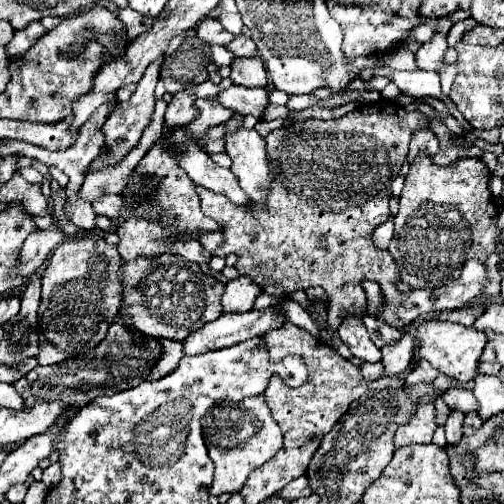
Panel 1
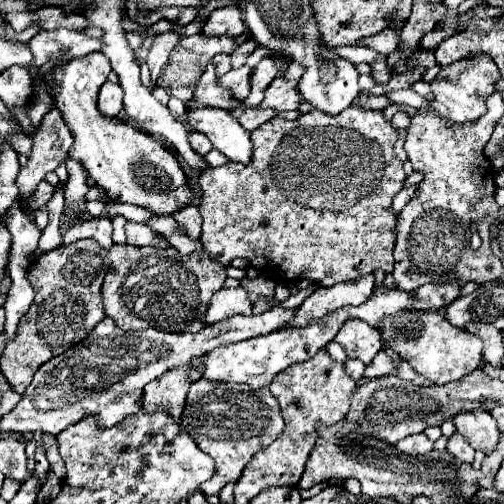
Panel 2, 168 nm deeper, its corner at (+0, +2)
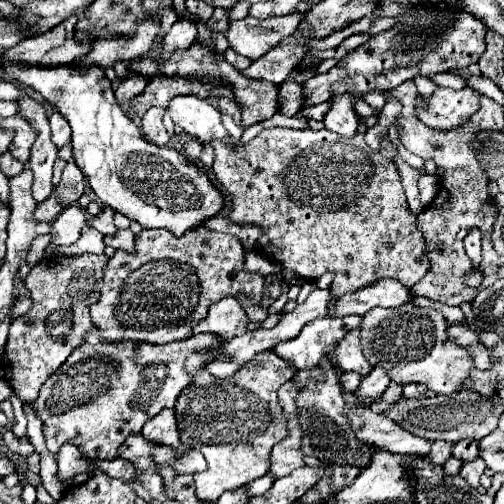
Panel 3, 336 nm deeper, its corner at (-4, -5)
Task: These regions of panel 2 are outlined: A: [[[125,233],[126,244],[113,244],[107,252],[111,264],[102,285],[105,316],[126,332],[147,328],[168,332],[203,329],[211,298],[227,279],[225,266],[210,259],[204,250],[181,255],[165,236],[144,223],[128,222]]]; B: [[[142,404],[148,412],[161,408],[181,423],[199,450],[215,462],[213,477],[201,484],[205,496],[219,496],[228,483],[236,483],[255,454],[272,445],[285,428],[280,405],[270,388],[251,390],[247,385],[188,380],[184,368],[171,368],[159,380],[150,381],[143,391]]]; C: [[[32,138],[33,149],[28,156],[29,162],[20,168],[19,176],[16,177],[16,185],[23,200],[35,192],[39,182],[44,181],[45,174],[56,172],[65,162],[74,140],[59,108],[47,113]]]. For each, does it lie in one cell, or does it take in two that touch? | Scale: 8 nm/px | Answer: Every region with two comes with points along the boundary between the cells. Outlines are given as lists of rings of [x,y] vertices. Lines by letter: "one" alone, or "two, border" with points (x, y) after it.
A: two, border (126, 244), (139, 246), (156, 245), (158, 247), (170, 246)
B: two, border (192, 382), (180, 414), (180, 421)
C: one

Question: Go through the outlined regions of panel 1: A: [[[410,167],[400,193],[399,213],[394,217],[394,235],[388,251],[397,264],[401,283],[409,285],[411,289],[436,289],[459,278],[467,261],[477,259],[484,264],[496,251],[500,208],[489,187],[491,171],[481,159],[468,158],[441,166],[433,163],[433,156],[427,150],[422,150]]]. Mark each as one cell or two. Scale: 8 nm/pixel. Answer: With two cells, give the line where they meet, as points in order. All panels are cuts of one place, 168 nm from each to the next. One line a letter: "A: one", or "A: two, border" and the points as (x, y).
A: one

